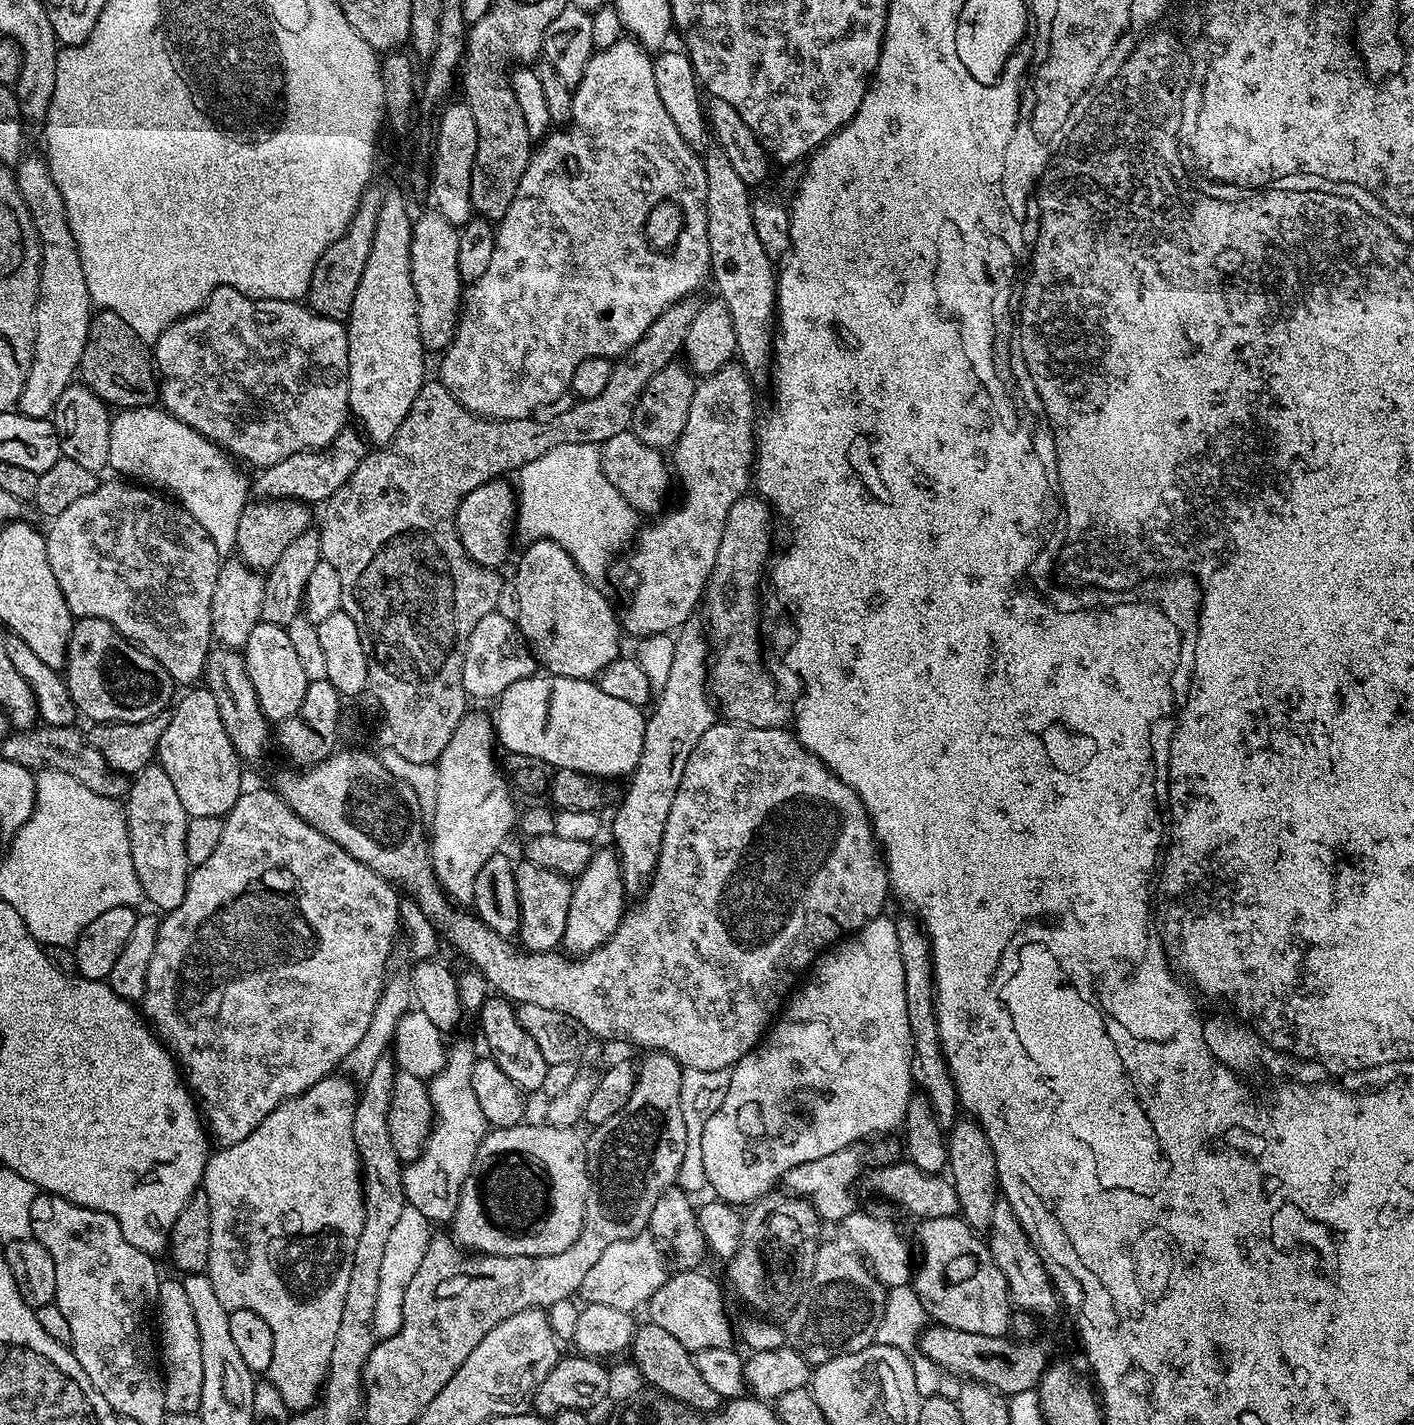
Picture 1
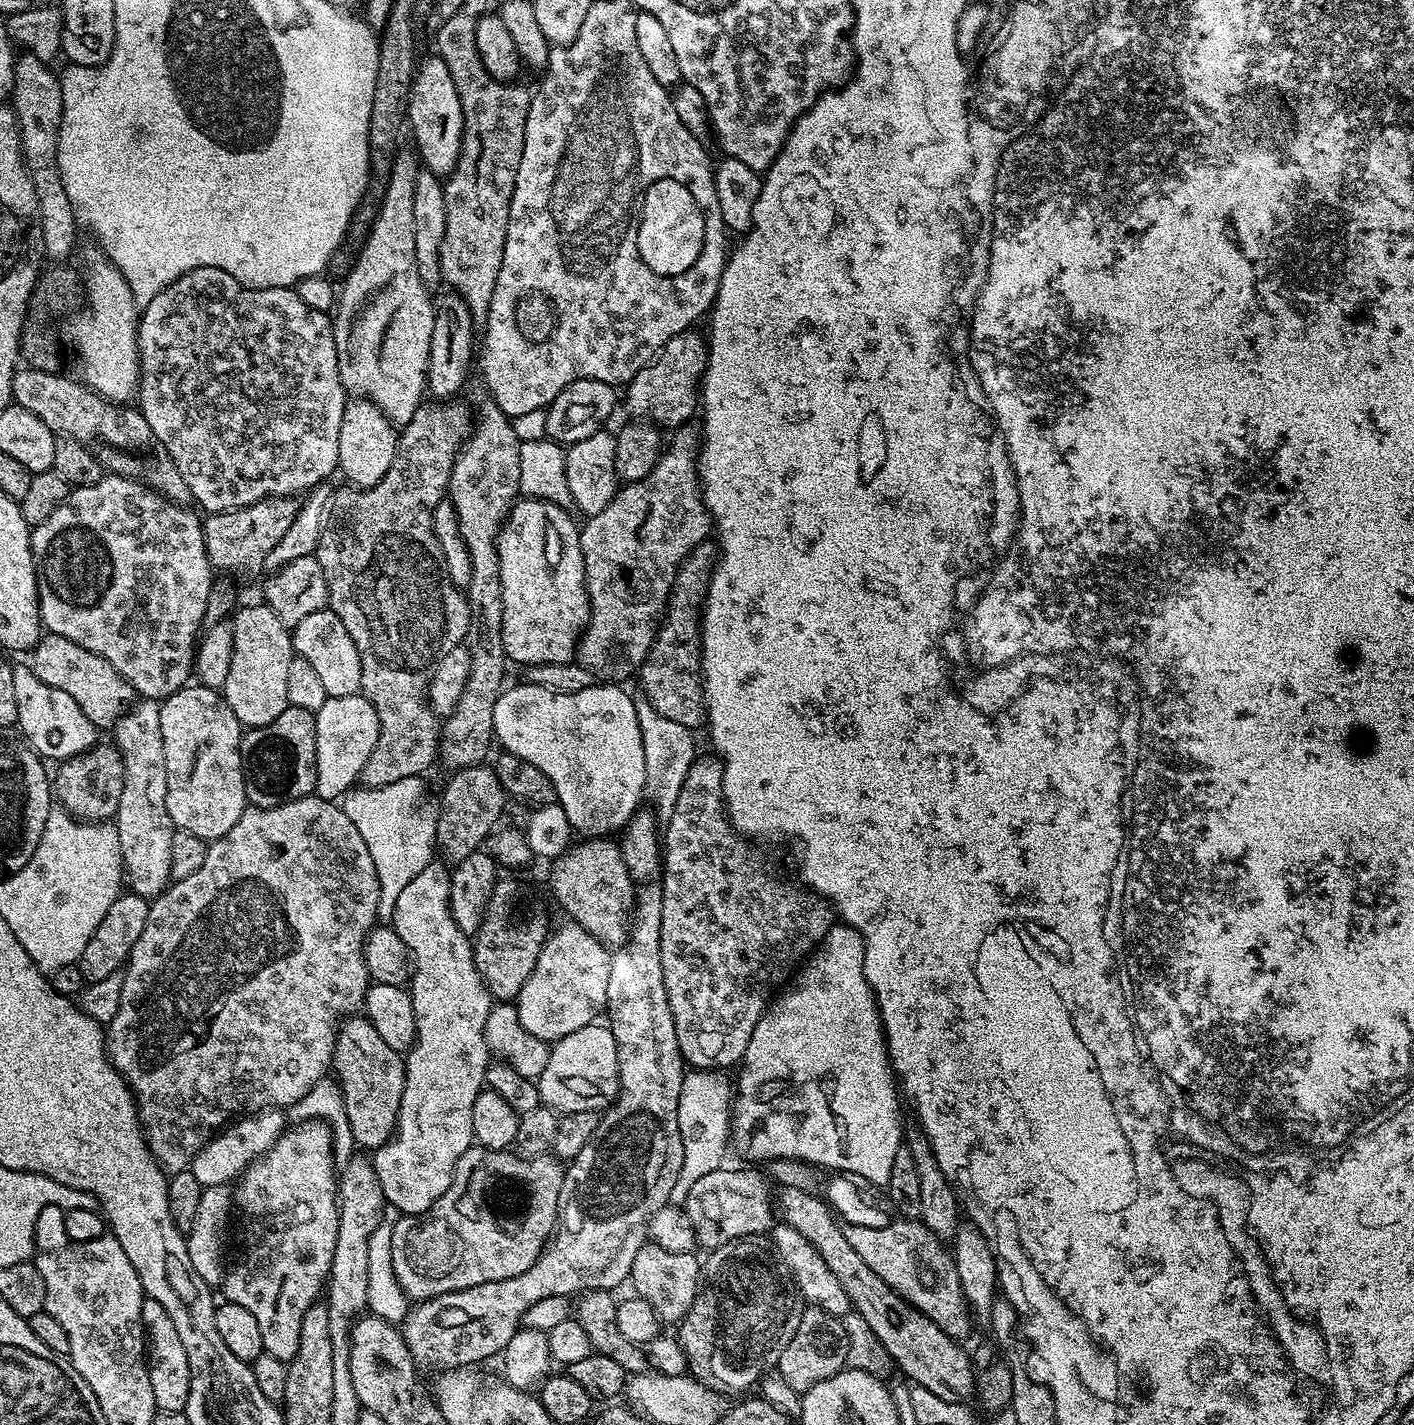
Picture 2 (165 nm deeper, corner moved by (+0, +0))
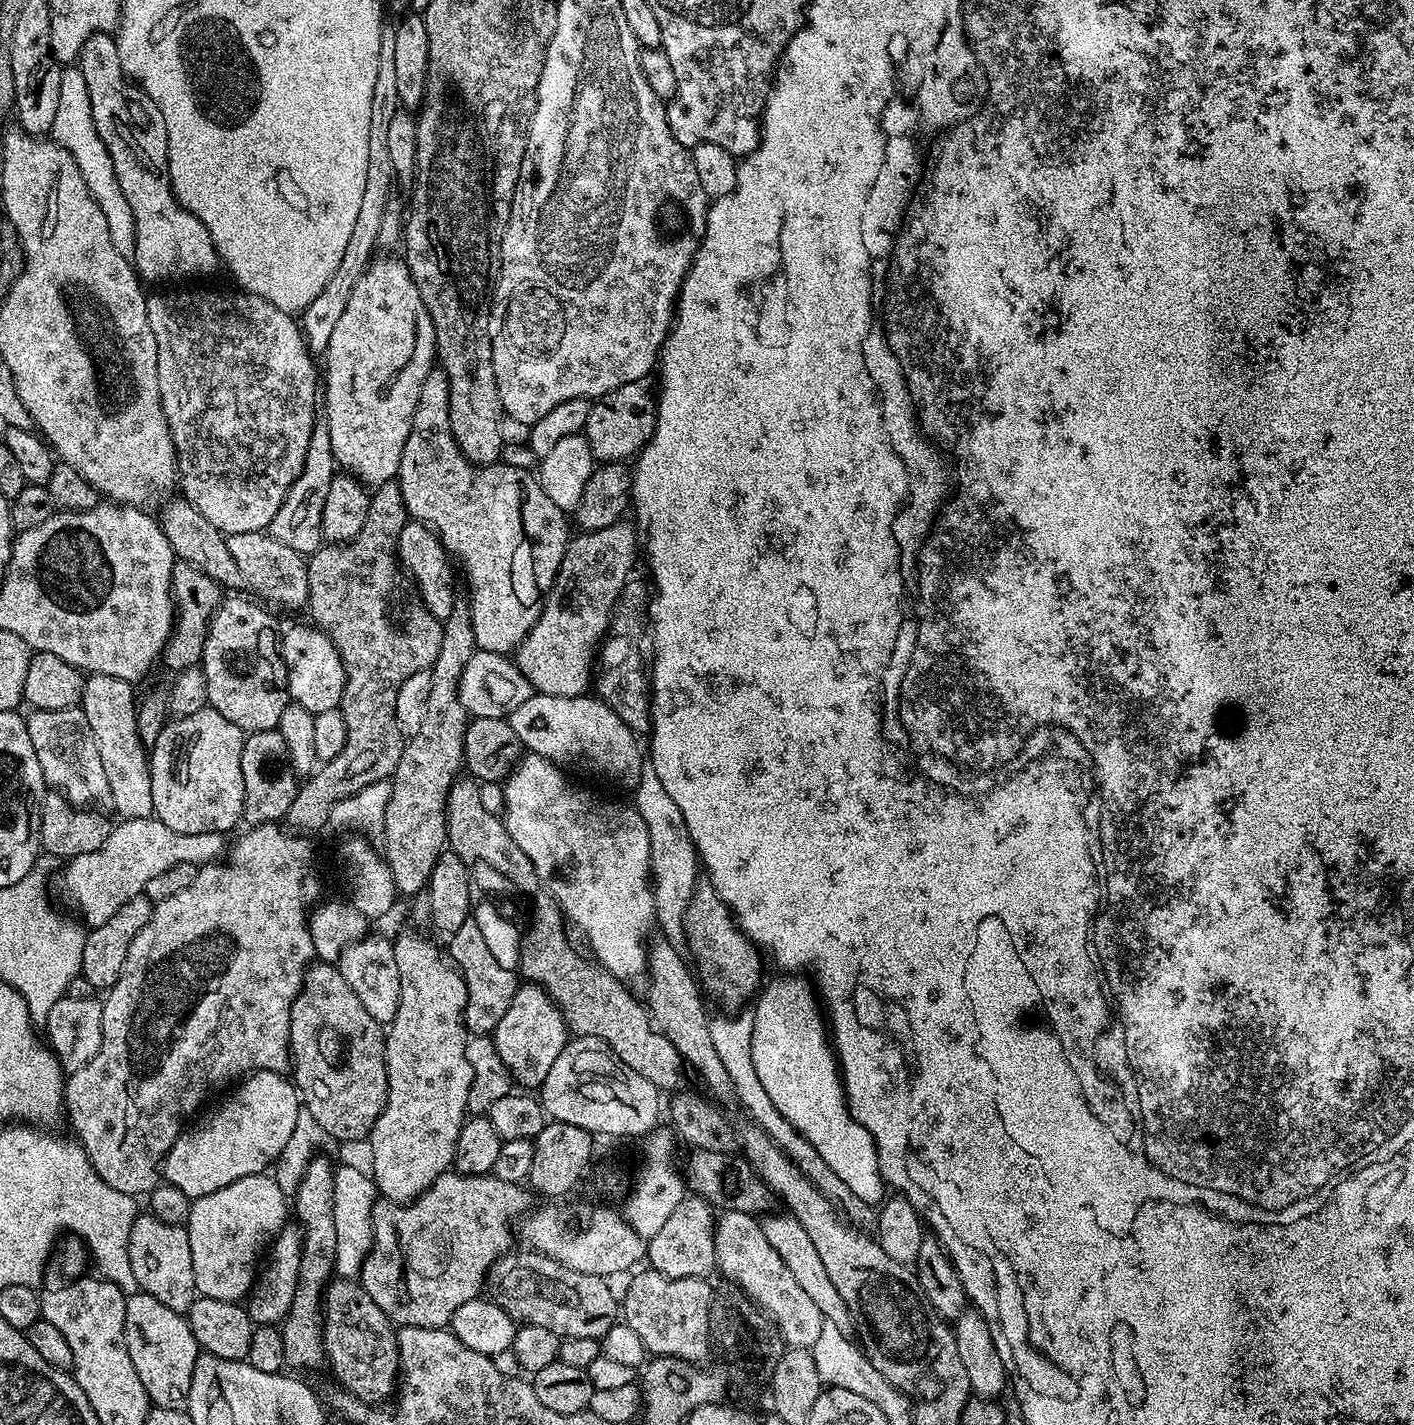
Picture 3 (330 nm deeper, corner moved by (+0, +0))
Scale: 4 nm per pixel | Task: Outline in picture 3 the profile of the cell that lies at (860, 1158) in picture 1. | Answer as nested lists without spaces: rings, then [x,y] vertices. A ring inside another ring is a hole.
[[[692,1194],[689,1195],[677,1208],[674,1210],[674,1214],[670,1214],[670,1218],[666,1218],[666,1222],[662,1222],[662,1227],[659,1228],[658,1234],[654,1234],[650,1239],[647,1241],[646,1244],[646,1260],[649,1264],[651,1271],[653,1272],[661,1272],[662,1274],[666,1274],[670,1278],[694,1278],[695,1276],[704,1278],[707,1277],[709,1274],[708,1271],[713,1271],[716,1268],[716,1251],[714,1250],[714,1238],[716,1237],[714,1231],[714,1209],[711,1204],[708,1203],[707,1200],[701,1200],[699,1196]]]

